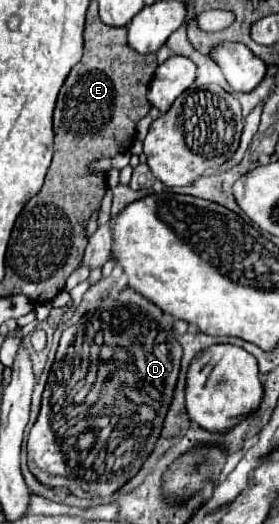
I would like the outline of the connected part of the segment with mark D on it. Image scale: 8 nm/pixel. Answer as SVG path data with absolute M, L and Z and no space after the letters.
M125 287L119 291L117 297L107 297L103 299L95 311L87 313L85 317L81 317L75 325L67 327L59 339L59 349L57 349L57 357L55 363L51 365L49 371L49 379L41 397L41 409L37 415L37 421L33 423L31 431L29 431L29 439L27 439L27 467L29 471L35 475L37 481L41 483L49 483L51 477L63 477L69 479L73 483L77 483L87 495L91 497L111 497L115 491L119 491L129 479L133 479L139 469L143 467L143 463L147 461L147 457L151 455L151 451L155 449L155 443L161 435L163 429L163 421L165 415L169 411L169 405L173 401L173 391L179 379L179 371L181 371L181 357L183 357L183 347L175 337L175 329L173 329L173 317L165 315L155 303L151 303L149 299L145 299L143 295L139 295L137 291L133 291L131 287Z

